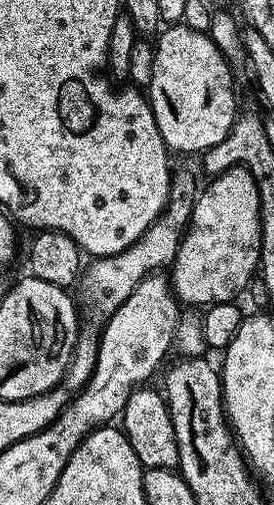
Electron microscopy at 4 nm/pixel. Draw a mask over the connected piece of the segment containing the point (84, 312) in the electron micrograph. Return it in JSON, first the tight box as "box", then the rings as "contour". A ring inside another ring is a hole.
{"box":[77,173,194,323],"contour":[[[175,173],[170,180],[170,197],[166,199],[166,204],[162,208],[161,214],[144,236],[136,240],[124,252],[113,254],[107,258],[94,258],[93,261],[83,269],[77,283],[77,301],[80,303],[80,314],[83,319],[90,322],[105,323],[107,317],[136,292],[136,288],[150,274],[157,274],[165,271],[173,263],[176,252],[182,243],[182,236],[186,233],[186,228],[190,224],[190,217],[194,211],[194,178],[190,174]]]}

